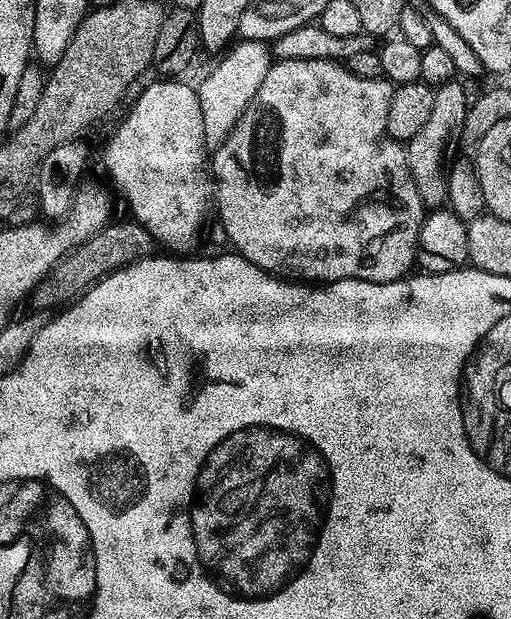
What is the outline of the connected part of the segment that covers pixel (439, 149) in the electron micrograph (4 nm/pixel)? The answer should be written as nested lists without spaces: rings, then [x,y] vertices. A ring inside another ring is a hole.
[[[454,78],[440,85],[435,91],[435,107],[431,110],[431,118],[427,120],[427,126],[415,138],[407,142],[409,153],[409,165],[411,174],[415,178],[415,186],[421,195],[421,201],[426,206],[441,206],[446,203],[449,195],[447,183],[447,163],[445,164],[445,151],[449,148],[449,131],[459,130],[465,124],[465,115],[469,105],[466,95],[463,94],[461,80]]]

